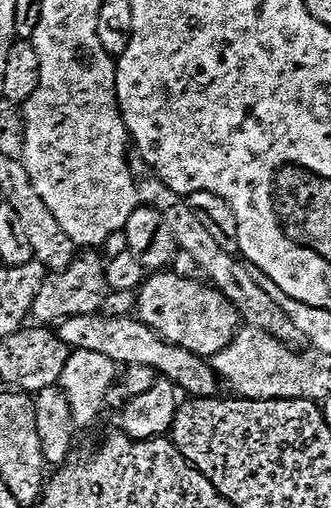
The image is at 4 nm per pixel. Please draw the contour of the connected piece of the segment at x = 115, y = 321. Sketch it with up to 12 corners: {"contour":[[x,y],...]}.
{"contour":[[134,314],[59,320],[67,347],[149,365],[188,396],[216,394],[204,356]]}

